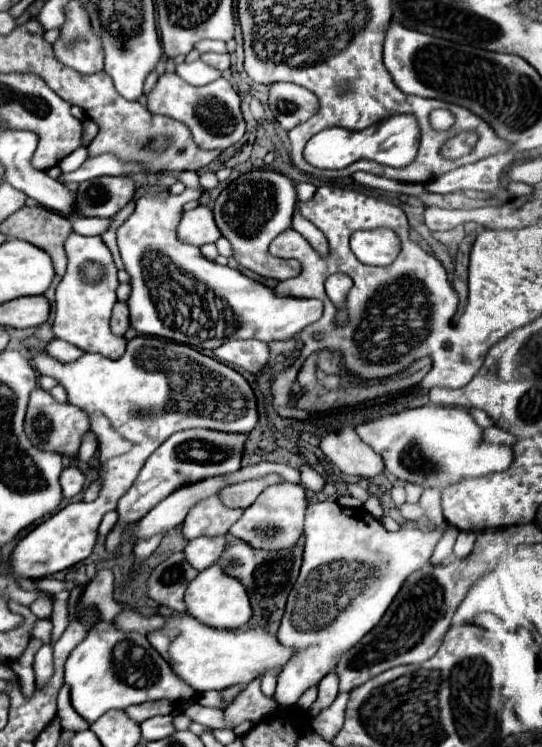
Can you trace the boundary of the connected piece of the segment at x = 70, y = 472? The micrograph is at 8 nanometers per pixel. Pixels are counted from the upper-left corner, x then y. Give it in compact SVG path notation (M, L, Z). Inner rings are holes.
M66 466L62 476L60 476L60 484L62 484L62 496L64 498L72 498L72 496L76 496L82 490L84 474L80 472L80 468Z

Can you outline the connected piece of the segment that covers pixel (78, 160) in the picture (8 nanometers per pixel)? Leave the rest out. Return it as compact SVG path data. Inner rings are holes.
M78 148L70 156L66 156L58 166L60 166L62 172L72 172L72 170L78 170L86 158L88 158L88 150L86 148Z

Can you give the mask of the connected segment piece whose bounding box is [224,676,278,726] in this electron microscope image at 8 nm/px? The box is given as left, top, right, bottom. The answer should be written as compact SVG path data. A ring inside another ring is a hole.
M261 676L254 678L252 682L246 684L246 688L238 694L238 698L234 698L234 702L228 706L228 710L224 710L226 720L230 720L232 726L238 726L244 720L264 720L266 716L272 716L278 708L278 704L264 696L260 690Z

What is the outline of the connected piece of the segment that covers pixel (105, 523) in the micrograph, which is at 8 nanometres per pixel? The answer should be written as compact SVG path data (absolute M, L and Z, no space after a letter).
M112 510L112 512L106 512L106 514L104 514L102 524L100 524L100 538L104 538L104 536L114 528L116 520L118 520L118 512L116 512L116 510Z

